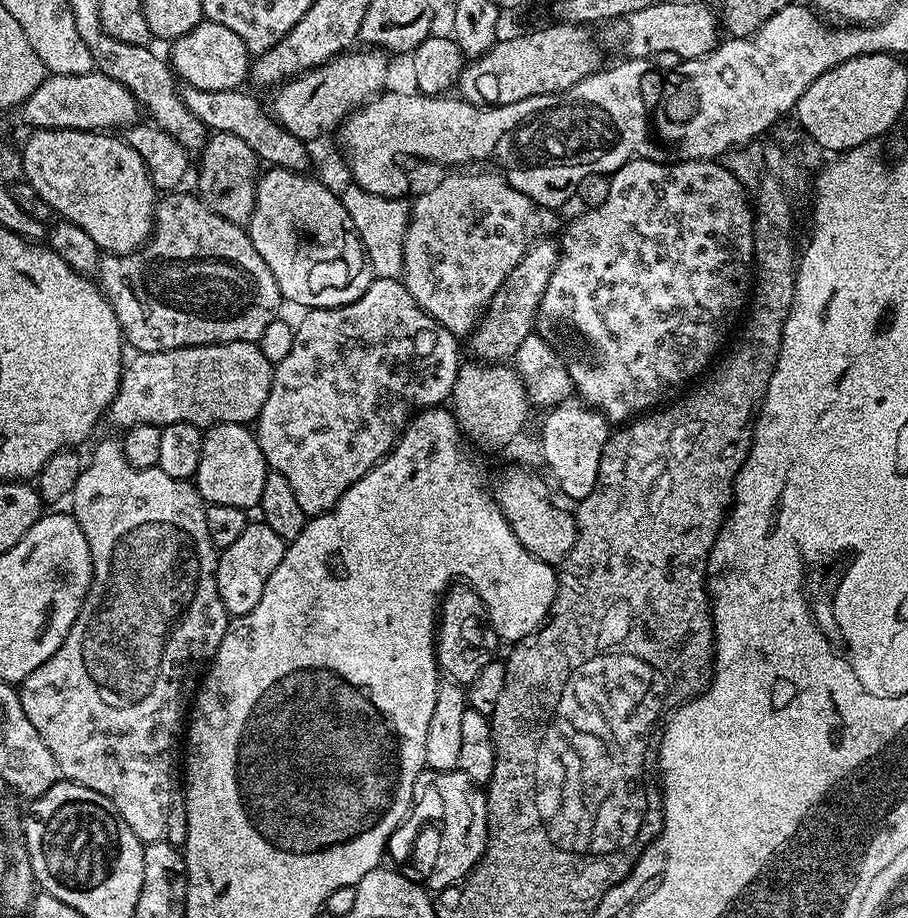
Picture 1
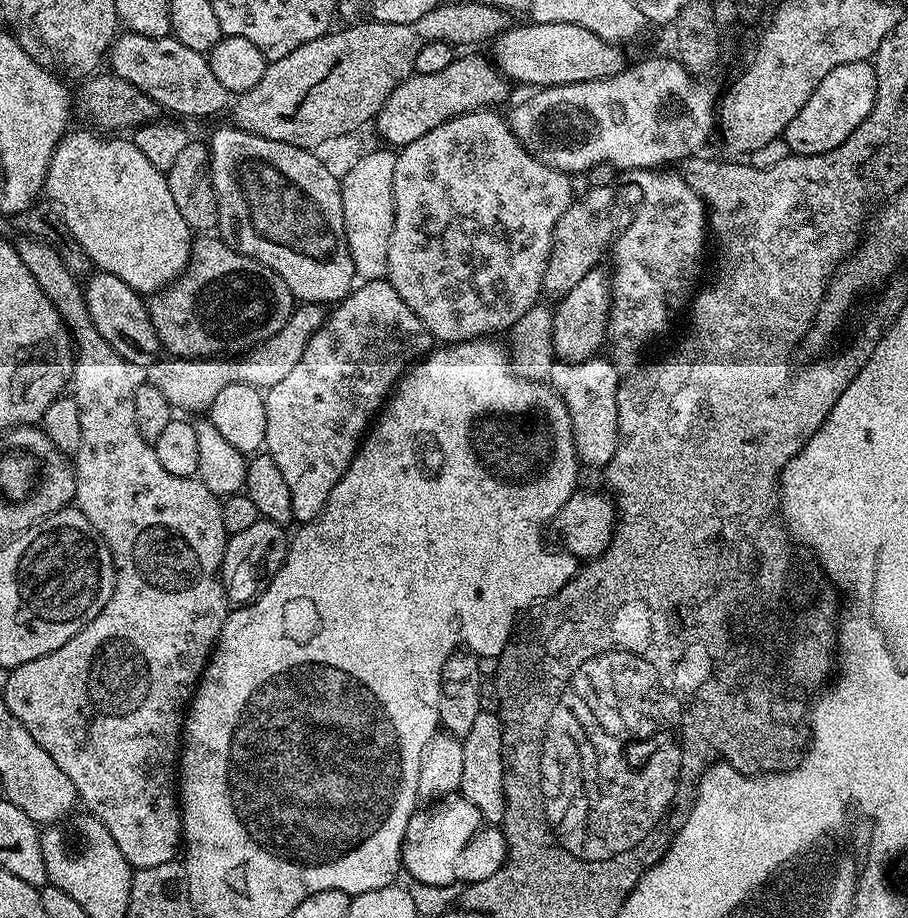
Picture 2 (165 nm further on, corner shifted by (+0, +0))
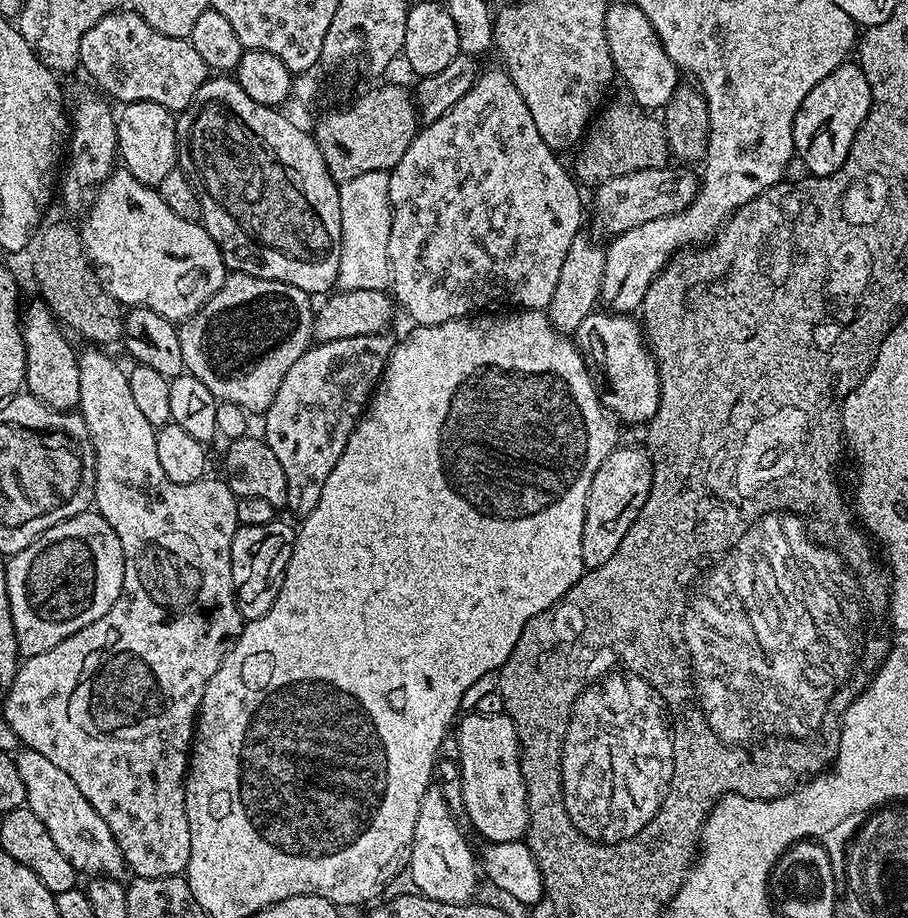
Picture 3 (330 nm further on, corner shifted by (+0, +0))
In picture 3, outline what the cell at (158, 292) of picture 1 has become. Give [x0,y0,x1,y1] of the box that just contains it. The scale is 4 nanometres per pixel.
[179,272,314,414]

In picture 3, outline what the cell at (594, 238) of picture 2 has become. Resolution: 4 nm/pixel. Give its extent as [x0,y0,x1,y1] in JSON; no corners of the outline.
[596,168,698,238]

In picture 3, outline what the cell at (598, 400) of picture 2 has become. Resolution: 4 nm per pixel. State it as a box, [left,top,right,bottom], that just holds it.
[574,310,660,426]

